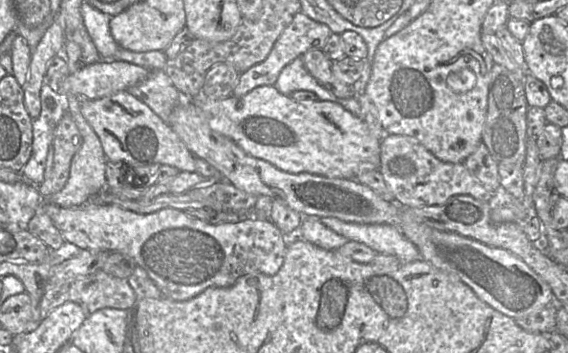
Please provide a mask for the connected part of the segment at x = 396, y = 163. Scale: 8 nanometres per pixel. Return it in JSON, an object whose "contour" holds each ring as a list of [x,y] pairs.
{"contour":[[[386,133],[380,141],[380,148],[378,171],[392,192],[395,203],[400,206],[418,208],[441,205],[457,195],[468,195],[489,202],[494,194],[485,189],[463,162],[454,164],[439,160],[414,137]]]}

